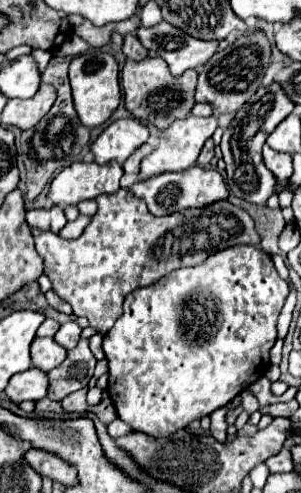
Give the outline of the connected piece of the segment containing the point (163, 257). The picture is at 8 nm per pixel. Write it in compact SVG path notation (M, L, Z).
M121 188L115 194L101 194L95 202L99 210L79 238L67 240L41 230L33 230L33 236L39 256L45 260L45 276L51 280L55 294L71 304L75 316L85 316L89 326L99 334L111 330L121 316L121 306L129 292L149 286L177 268L197 266L223 248L259 244L253 218L229 200L161 218L153 216L147 204L129 188Z

